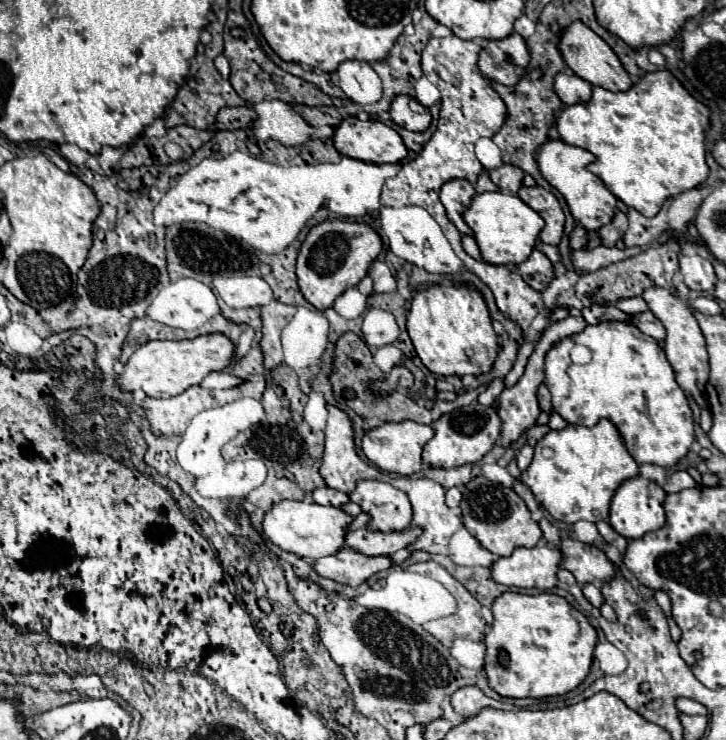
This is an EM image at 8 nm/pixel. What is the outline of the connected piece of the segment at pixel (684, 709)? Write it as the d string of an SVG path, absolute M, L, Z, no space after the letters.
M677 699L677 709L685 715L707 715L707 707L693 699Z

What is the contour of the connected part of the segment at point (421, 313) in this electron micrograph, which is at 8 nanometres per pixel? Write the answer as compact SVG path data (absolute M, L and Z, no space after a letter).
M459 283L459 285L431 285L423 291L419 291L413 301L407 315L407 331L415 345L415 351L423 365L437 375L481 375L487 373L493 367L493 361L497 359L497 335L491 327L491 317L485 305L483 295L471 285L471 283Z

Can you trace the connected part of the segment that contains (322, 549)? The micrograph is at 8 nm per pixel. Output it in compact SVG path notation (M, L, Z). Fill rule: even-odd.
M281 501L263 519L263 535L277 547L305 559L335 555L345 547L345 535L353 517L339 507L323 507L307 501Z

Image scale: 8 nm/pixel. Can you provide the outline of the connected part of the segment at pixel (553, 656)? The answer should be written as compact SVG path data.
M503 593L493 603L495 621L489 629L485 643L485 671L489 687L501 697L553 697L573 691L589 673L593 661L593 649L597 643L597 631L587 617L577 611L567 599L551 593L525 595Z

